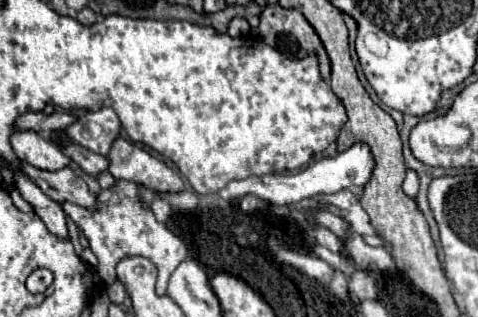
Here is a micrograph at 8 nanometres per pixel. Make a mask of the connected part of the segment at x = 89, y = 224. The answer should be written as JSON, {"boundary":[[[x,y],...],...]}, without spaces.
{"boundary":[[[117,180],[117,184],[109,190],[99,192],[99,210],[87,210],[71,202],[61,204],[63,212],[81,228],[81,234],[89,240],[89,248],[99,258],[97,276],[101,278],[103,286],[109,288],[115,282],[115,266],[125,256],[143,256],[149,258],[157,270],[157,294],[167,292],[167,282],[173,270],[179,266],[181,260],[191,256],[195,252],[195,246],[179,236],[175,236],[171,230],[167,230],[163,224],[159,224],[151,212],[151,208],[143,206],[139,200],[139,186]]]}

